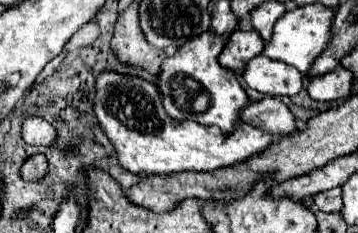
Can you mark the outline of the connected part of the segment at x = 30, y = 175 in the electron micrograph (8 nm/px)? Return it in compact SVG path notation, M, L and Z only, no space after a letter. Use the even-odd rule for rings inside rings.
M33 154L25 160L25 164L21 166L21 176L25 180L39 180L47 174L47 158L45 154Z

